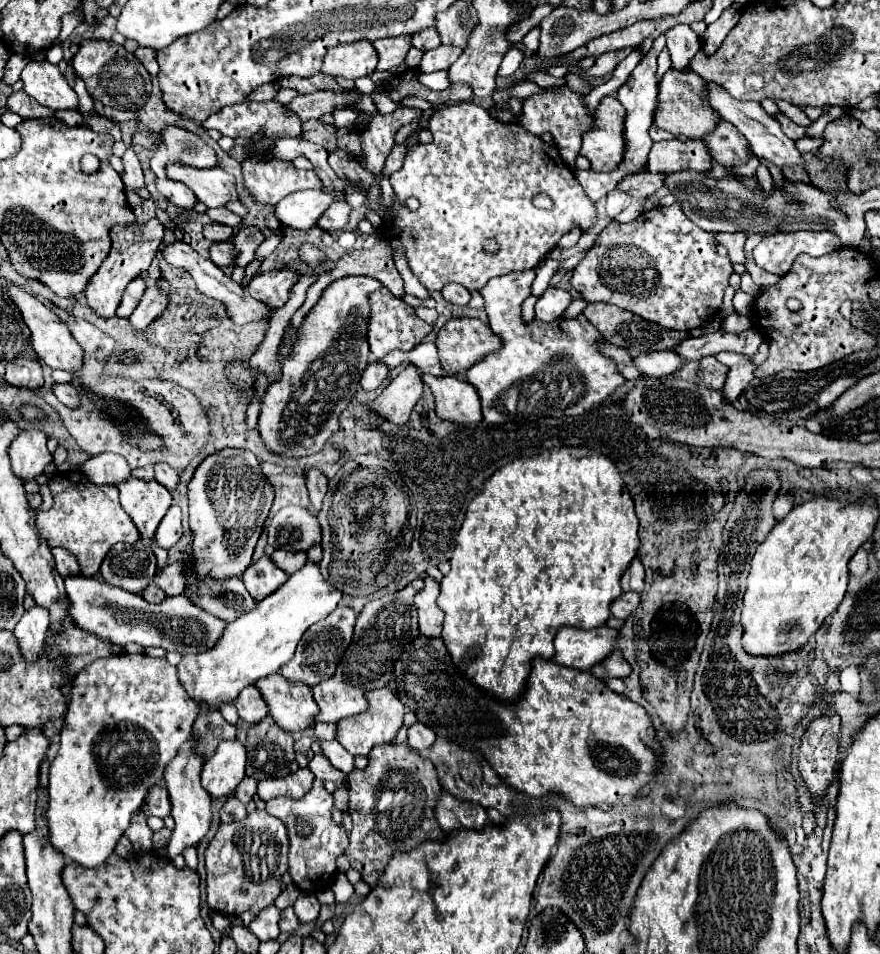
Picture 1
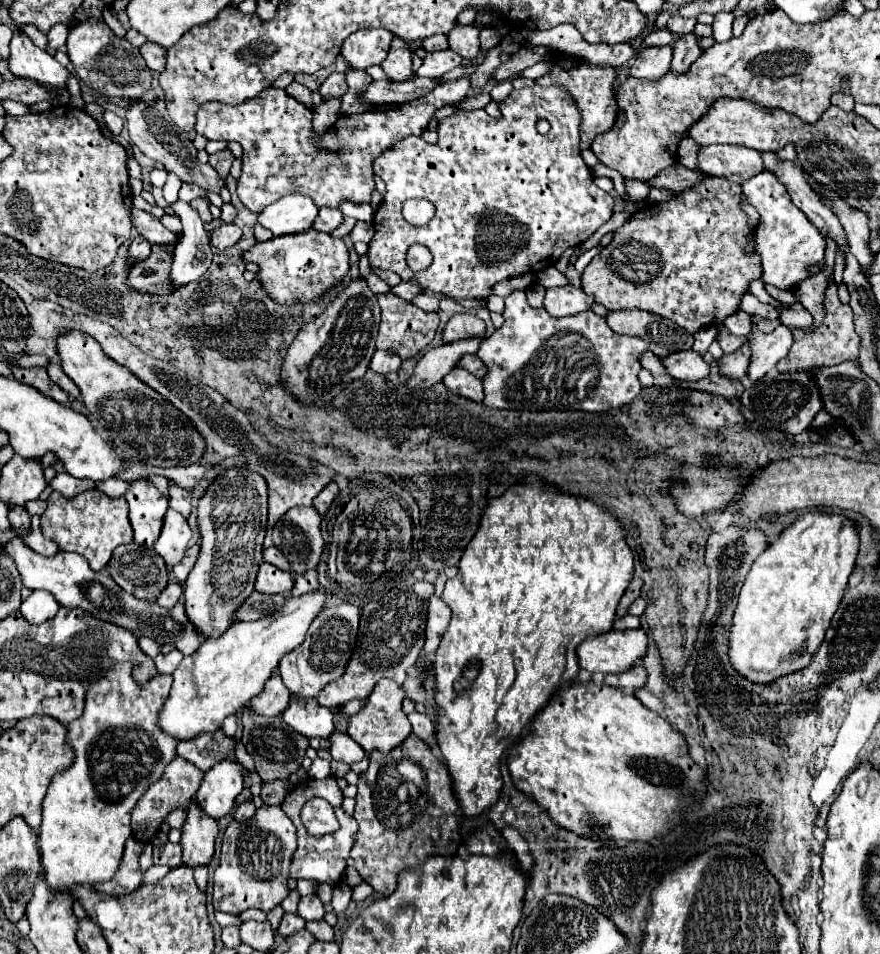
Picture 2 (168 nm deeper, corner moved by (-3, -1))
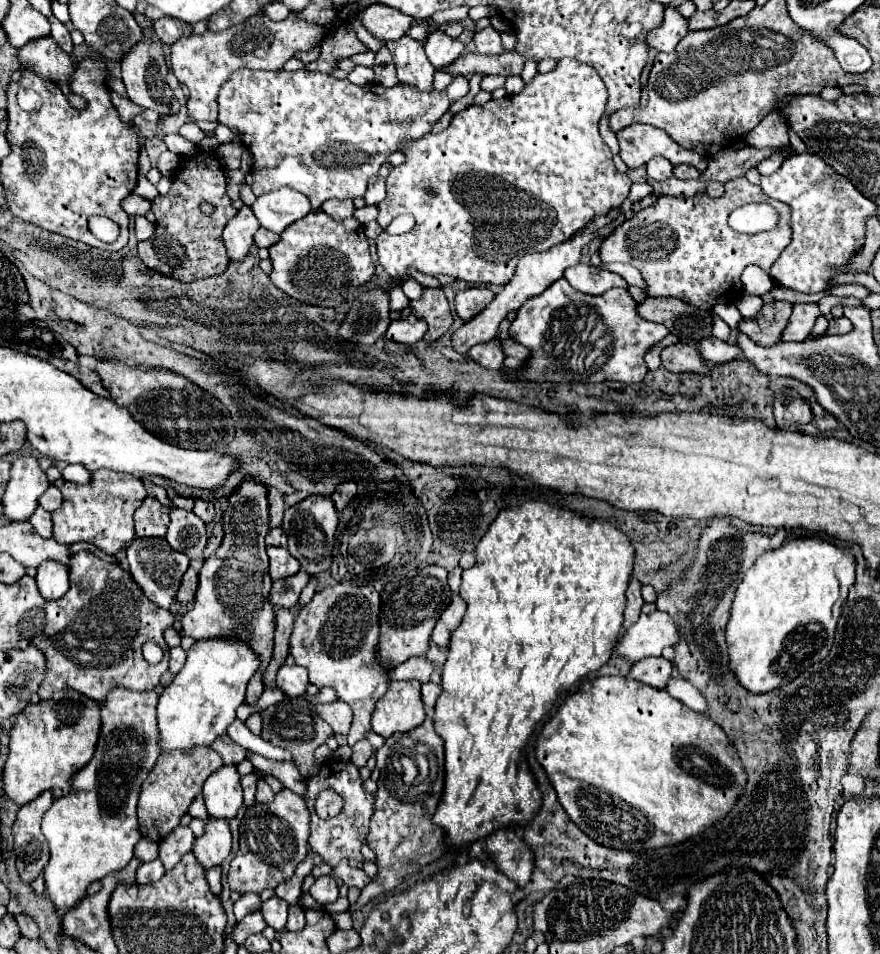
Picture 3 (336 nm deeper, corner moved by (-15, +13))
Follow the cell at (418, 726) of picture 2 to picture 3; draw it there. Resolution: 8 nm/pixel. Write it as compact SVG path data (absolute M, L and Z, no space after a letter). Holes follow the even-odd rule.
M431 680L429 682L425 682L423 684L423 702L425 702L425 710L427 710L427 714L431 716L433 714L433 706L435 706L435 700L437 700L437 696L441 694L441 684L433 684Z

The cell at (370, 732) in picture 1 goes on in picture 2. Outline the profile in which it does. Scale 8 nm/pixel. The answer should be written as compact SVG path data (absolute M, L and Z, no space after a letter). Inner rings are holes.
M383 680L375 684L375 690L371 692L371 696L367 698L367 704L349 720L347 726L347 734L367 752L371 754L373 750L379 752L389 752L391 748L399 746L409 734L411 734L411 724L407 720L407 716L401 710L401 702L405 698L405 692L401 690L399 684L395 684L393 680Z

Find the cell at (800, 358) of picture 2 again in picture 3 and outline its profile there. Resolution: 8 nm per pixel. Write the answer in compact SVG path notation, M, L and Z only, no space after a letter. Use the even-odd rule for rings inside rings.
M841 316L841 318L835 318L835 320L829 322L827 334L847 334L851 328L853 328L851 322L845 316Z

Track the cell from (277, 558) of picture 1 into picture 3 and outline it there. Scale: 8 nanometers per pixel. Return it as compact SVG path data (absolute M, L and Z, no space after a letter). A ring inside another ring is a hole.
M271 528L265 536L265 544L267 546L281 546L287 548L287 536L283 532L283 528Z

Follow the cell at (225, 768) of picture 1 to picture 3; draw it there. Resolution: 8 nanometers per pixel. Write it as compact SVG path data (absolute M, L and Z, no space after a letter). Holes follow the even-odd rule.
M235 764L223 766L205 780L203 798L213 820L231 820L243 804L243 788Z

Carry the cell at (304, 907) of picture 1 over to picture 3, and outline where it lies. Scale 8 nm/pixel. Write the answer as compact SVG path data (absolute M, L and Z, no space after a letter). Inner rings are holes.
M321 876L315 880L315 884L311 886L309 894L319 902L319 904L329 904L333 900L339 898L339 888L333 876Z

